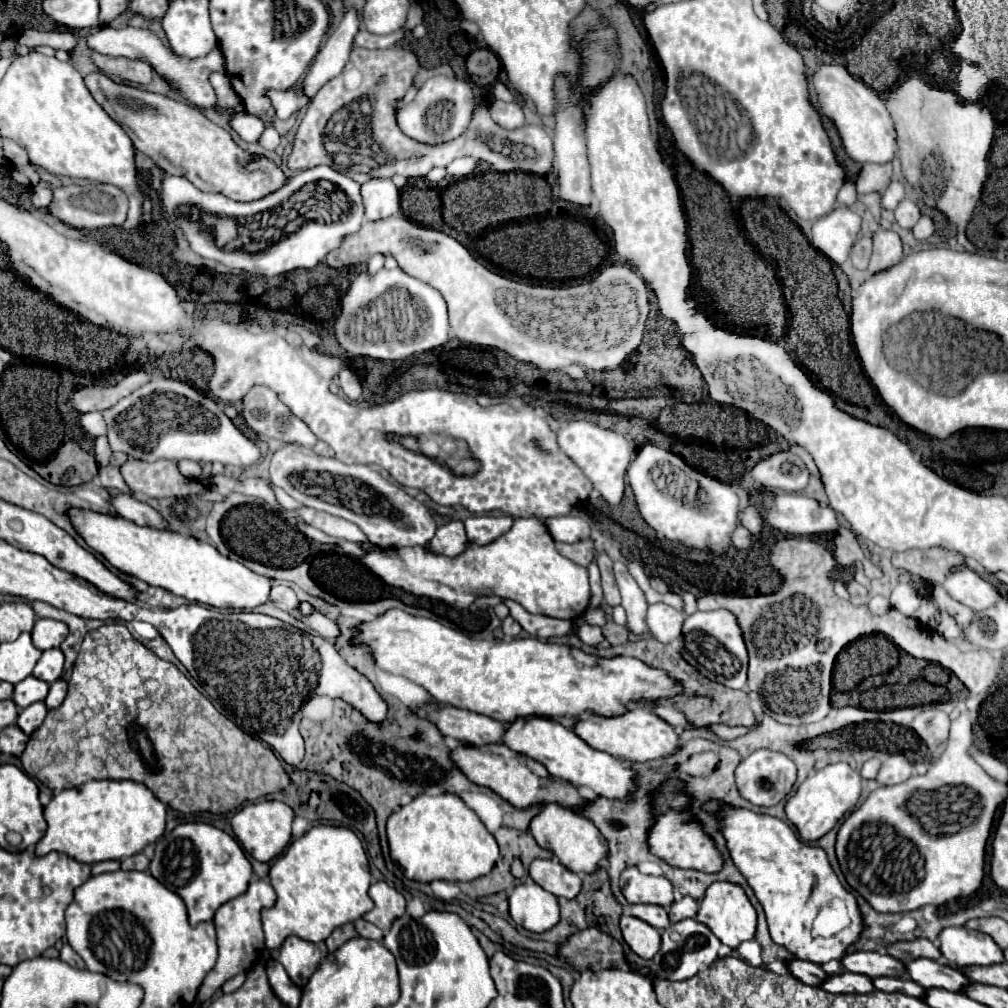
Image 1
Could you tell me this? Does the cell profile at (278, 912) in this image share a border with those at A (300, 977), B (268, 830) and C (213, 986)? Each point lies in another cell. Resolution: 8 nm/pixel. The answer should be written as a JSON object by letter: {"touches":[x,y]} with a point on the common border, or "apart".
{"A":{"touches":[300,937]},"B":{"touches":[281,853]},"C":{"touches":[267,907]}}

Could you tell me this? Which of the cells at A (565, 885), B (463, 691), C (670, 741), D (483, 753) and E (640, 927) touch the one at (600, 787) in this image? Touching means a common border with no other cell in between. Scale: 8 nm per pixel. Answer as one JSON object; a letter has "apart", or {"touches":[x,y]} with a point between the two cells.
{"A":"apart","B":{"touches":[528,716]},"C":{"touches":[594,747]},"D":{"touches":[527,756]},"E":"apart"}

